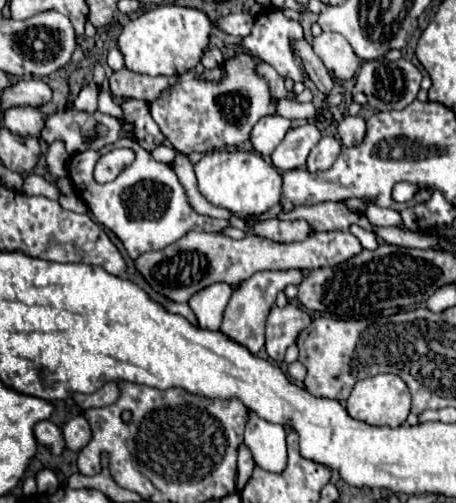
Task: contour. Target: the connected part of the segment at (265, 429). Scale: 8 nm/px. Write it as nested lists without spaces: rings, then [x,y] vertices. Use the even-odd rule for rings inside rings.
[[[249,410],[245,428],[245,444],[249,446],[257,466],[269,472],[281,472],[287,464],[285,428],[283,424],[271,424]]]

